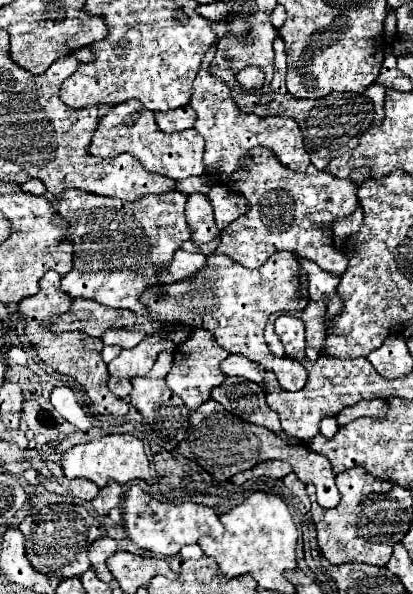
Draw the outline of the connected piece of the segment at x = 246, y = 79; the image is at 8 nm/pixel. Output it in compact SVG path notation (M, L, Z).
M247 66L247 68L243 68L243 70L237 72L235 80L237 80L237 84L239 84L245 92L253 92L253 90L257 90L257 88L263 86L263 82L265 82L265 72L263 72L259 66Z

